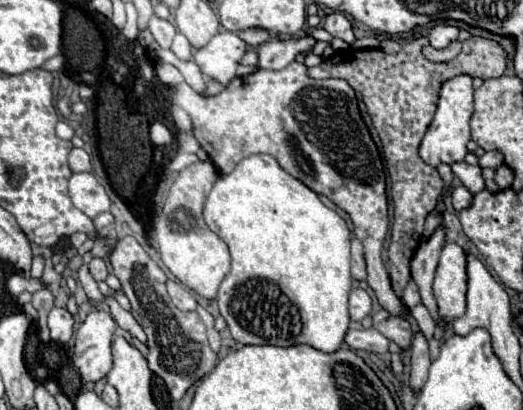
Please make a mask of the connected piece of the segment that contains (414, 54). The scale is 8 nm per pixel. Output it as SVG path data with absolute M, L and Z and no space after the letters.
M421 38L403 44L399 54L385 54L383 50L353 50L347 48L343 52L335 52L331 58L323 60L319 66L309 68L311 78L343 78L349 86L363 96L371 122L379 134L383 144L383 154L387 162L387 170L391 176L391 198L393 198L393 226L391 226L391 244L389 244L389 276L393 290L401 296L407 286L411 272L409 262L413 252L419 246L423 222L427 214L437 206L437 198L443 188L443 180L437 168L427 166L419 154L419 142L433 120L437 110L439 88L445 80L451 80L459 74L467 74L471 78L499 78L505 72L505 52L503 48L485 38L467 38L463 42L463 50L451 62L429 62L421 54Z

